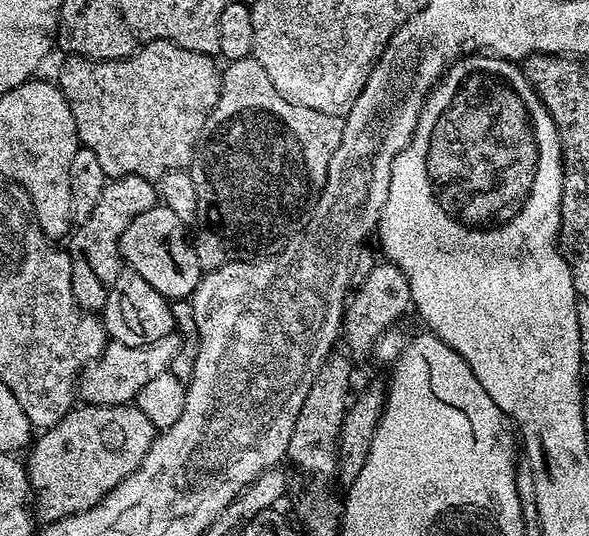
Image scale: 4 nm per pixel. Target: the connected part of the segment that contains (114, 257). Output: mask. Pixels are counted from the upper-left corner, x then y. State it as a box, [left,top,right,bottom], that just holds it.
[67,175,158,312]

